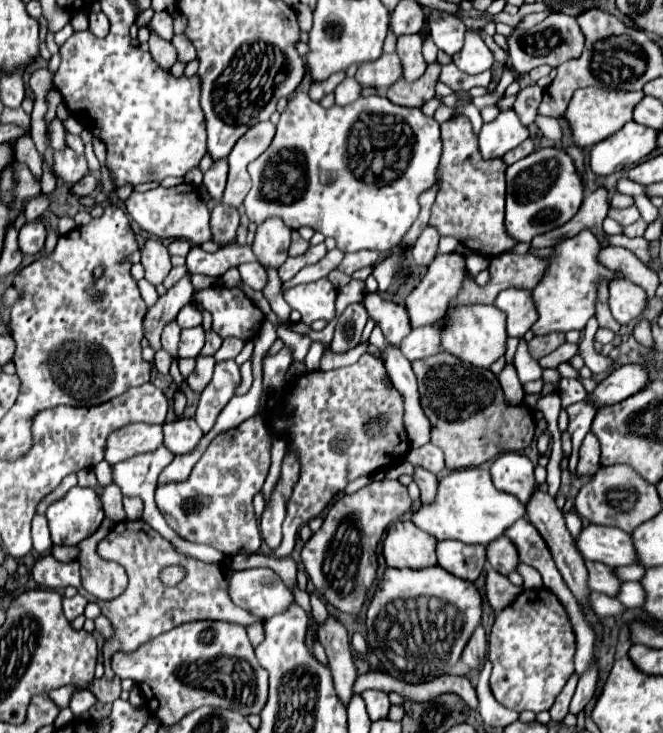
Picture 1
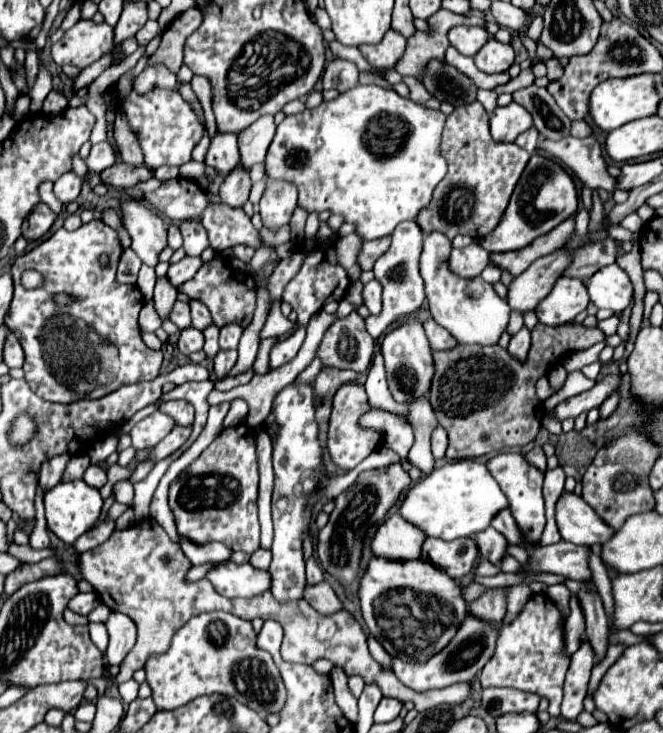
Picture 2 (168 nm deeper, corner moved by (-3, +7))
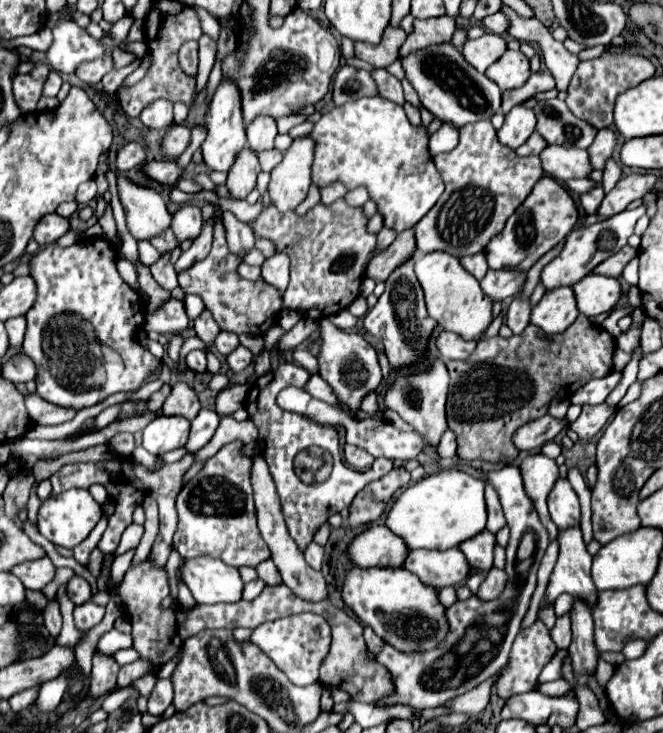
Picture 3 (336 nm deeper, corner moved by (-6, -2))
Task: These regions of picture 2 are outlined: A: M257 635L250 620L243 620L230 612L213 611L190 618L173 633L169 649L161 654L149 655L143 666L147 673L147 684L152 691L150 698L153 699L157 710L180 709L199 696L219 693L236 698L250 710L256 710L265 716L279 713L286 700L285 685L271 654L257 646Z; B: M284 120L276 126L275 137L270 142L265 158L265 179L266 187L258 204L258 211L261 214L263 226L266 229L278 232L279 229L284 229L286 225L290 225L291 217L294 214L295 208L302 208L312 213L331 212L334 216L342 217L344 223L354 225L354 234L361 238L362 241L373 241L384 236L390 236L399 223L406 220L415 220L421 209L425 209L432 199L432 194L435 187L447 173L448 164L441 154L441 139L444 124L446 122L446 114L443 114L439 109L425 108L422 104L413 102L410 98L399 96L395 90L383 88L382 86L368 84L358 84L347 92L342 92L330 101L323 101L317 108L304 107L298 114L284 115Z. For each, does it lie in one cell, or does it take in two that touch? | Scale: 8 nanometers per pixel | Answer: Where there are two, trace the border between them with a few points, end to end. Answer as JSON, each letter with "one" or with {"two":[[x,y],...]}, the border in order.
{"A":"one","B":{"two":[[267,180],[283,180],[293,184],[297,190],[298,207]]}}

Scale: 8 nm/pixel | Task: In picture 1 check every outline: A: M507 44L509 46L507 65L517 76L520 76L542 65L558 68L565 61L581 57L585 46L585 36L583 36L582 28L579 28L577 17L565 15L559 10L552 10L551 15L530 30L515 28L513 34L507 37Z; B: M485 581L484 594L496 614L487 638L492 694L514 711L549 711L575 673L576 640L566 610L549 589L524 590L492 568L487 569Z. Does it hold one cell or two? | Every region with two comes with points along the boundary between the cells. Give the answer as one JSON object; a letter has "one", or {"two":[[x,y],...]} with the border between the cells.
{"A":"one","B":{"two":[[524,590],[510,603],[496,614]]}}

